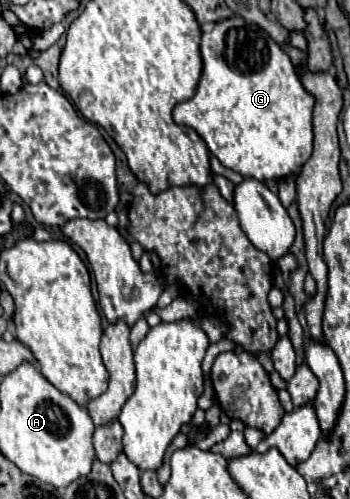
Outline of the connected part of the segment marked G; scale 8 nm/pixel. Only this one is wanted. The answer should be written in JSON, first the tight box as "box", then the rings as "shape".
{"box":[174,16,314,182],"shape":[[[240,16],[220,20],[214,24],[212,32],[204,32],[200,52],[204,62],[202,78],[194,98],[174,108],[174,122],[196,130],[206,142],[210,154],[214,154],[222,166],[242,174],[244,178],[256,178],[260,182],[280,180],[300,170],[312,154],[314,100],[298,80],[290,56],[268,36],[268,32],[244,22]]]}

